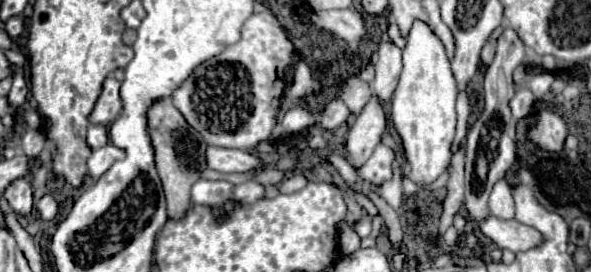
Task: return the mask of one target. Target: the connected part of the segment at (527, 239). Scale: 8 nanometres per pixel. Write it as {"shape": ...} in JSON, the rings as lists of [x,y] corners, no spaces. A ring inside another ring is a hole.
{"shape":[[[487,217],[481,225],[479,225],[481,233],[485,233],[497,247],[501,249],[509,249],[513,253],[521,253],[527,249],[535,249],[543,243],[543,235],[533,229],[527,227],[519,221],[499,221],[497,217]]]}

